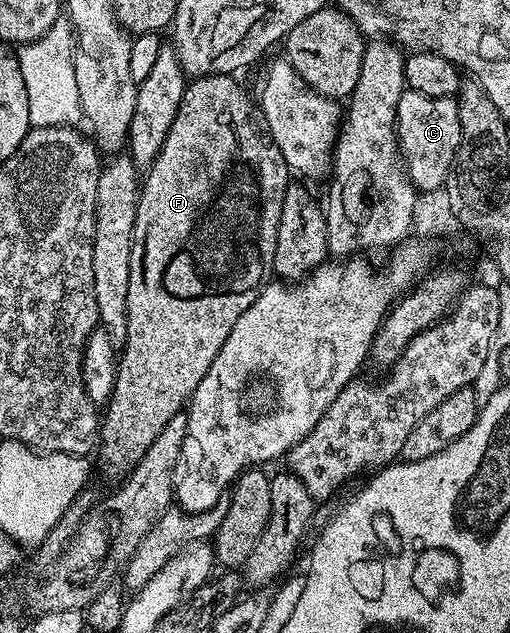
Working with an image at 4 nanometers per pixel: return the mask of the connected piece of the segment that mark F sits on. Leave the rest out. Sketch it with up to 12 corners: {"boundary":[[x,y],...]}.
{"boundary":[[197,76],[141,180],[97,453],[126,477],[272,271],[289,169]]}

